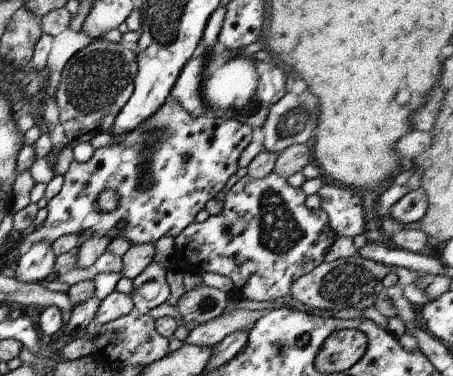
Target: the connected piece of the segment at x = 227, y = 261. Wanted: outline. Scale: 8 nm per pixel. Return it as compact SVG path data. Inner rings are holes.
M272 172L261 179L249 175L239 179L224 197L218 214L199 223L194 222L174 239L174 254L170 269L185 272L213 272L226 275L233 281L234 289L242 291L241 297L251 301L273 301L289 297L294 281L324 263L325 254L337 239L331 229L329 214L323 208L311 209L305 205L306 195L279 174ZM233 223L247 223L243 233L233 235Z

